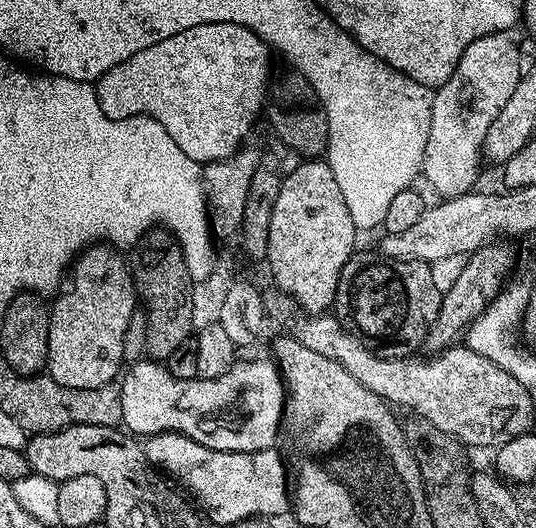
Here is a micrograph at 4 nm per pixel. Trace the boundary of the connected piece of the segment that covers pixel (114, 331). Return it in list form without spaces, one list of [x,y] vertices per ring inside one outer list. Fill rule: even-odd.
[[[112,245],[86,247],[71,264],[71,282],[52,300],[47,373],[59,385],[99,389],[99,385],[114,382],[122,374],[123,336],[139,300],[130,264],[121,255]]]

